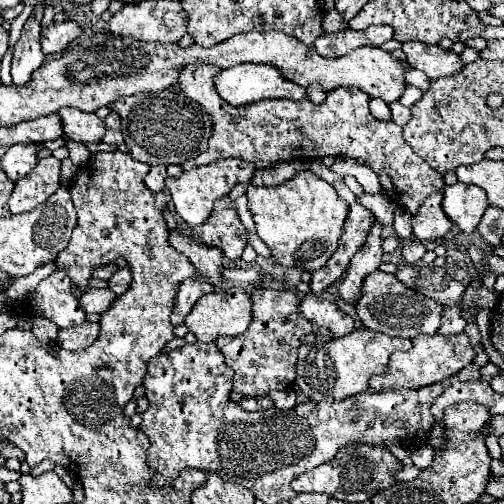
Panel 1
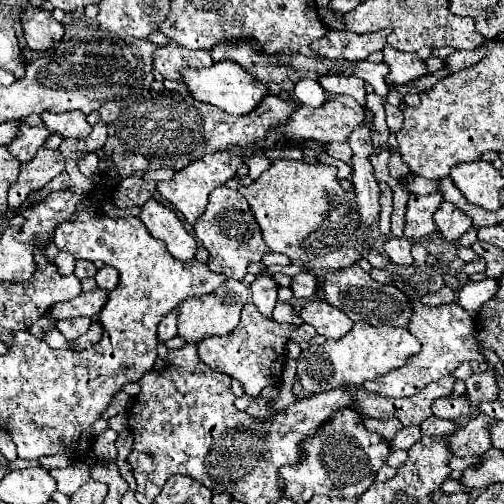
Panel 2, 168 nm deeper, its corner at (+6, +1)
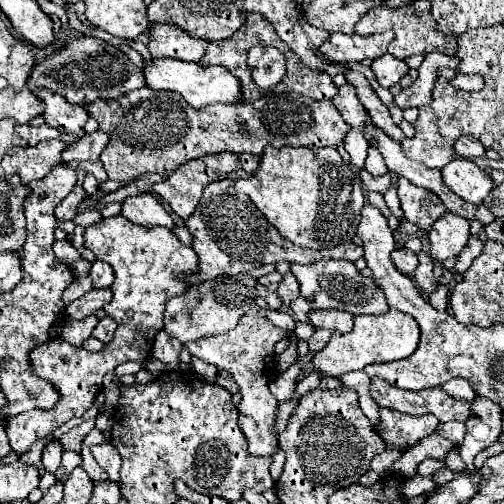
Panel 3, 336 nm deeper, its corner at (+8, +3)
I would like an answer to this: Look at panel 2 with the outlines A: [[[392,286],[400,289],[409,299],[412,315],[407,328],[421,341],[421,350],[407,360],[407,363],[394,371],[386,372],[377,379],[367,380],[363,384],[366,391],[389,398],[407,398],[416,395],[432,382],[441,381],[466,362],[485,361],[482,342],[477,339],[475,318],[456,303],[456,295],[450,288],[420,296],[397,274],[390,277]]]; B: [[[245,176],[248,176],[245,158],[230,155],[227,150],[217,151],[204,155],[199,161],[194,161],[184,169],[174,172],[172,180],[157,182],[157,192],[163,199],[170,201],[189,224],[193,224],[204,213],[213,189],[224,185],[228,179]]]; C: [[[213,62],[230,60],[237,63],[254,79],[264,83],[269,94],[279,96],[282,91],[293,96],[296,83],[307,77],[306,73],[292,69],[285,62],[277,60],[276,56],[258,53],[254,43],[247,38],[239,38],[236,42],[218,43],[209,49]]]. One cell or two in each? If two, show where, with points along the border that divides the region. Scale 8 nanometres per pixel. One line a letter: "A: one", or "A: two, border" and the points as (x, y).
A: two, border (421, 296), (420, 299), (425, 304), (431, 305), (455, 301)
B: one
C: one

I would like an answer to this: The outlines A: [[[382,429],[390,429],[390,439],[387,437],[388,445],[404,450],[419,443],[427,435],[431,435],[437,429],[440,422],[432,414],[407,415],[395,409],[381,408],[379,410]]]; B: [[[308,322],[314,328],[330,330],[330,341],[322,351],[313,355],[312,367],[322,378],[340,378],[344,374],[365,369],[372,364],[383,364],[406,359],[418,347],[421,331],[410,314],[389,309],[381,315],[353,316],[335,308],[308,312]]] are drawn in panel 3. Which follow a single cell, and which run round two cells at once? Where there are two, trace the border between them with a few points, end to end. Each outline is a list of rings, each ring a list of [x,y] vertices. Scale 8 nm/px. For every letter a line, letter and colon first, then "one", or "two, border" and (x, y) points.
A: one
B: two, border (353, 316), (349, 331), (344, 333), (332, 332)

